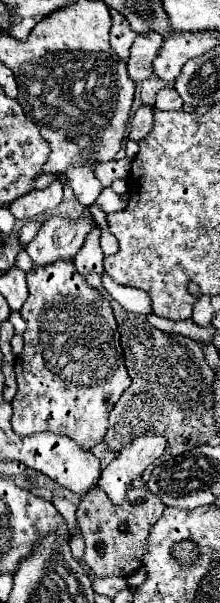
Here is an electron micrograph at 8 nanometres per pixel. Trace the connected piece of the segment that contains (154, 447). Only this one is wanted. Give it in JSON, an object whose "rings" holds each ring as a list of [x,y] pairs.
{"rings":[[[144,434],[124,446],[118,456],[102,470],[98,486],[104,488],[114,504],[122,504],[132,480],[140,476],[154,460],[164,454],[166,438],[160,434]]]}

